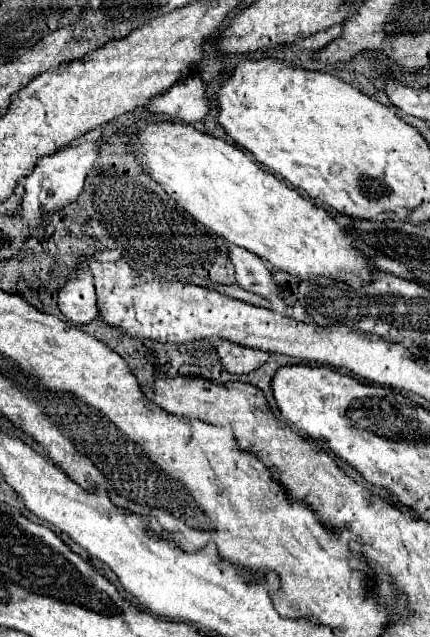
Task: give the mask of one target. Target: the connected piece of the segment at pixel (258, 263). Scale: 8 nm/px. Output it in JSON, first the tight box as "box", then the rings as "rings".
{"box":[228,244,278,296],"rings":[[[228,244],[228,256],[236,268],[236,284],[240,288],[260,296],[270,296],[278,292],[270,268],[266,268],[266,264],[256,254],[236,244]]]}

